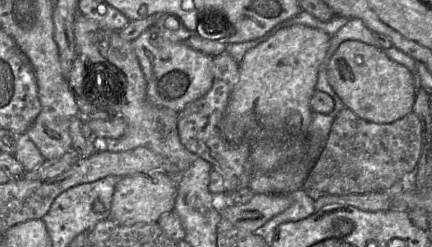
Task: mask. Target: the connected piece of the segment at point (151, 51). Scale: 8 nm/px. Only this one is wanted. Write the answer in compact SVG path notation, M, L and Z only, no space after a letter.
M157 23L134 39L132 46L144 74L147 97L151 103L179 112L212 87L212 56L184 42L170 40L164 36L164 29L160 29Z

